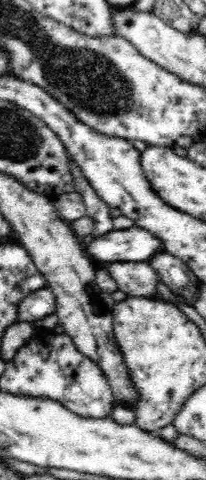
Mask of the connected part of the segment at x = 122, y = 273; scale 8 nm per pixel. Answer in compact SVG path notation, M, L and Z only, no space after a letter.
M115 262L115 263L96 263L97 268L106 269L110 276L118 284L118 290L126 295L141 298L158 298L159 277L148 262Z

